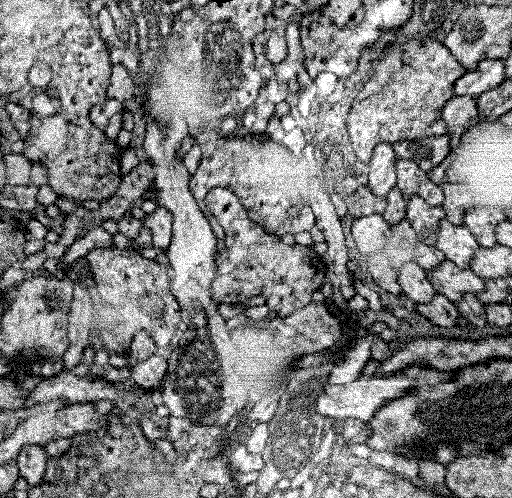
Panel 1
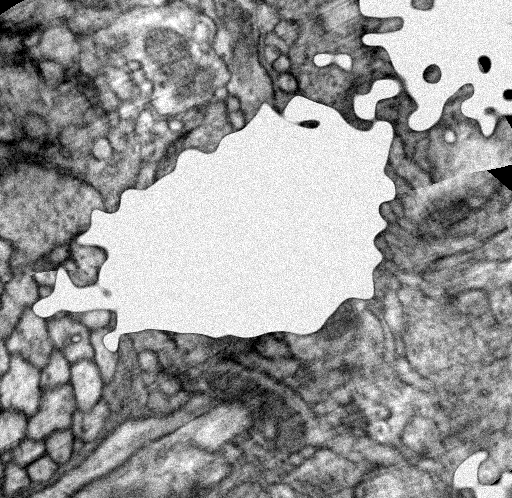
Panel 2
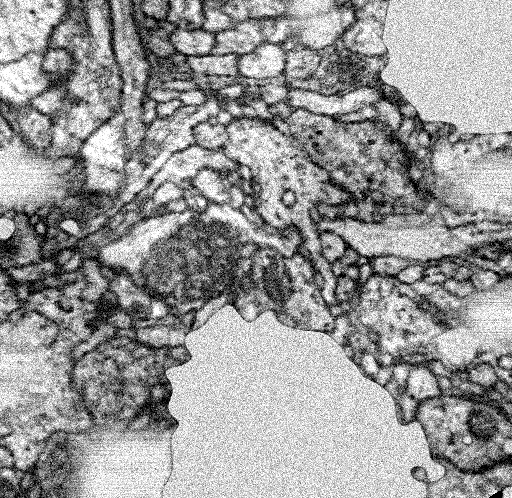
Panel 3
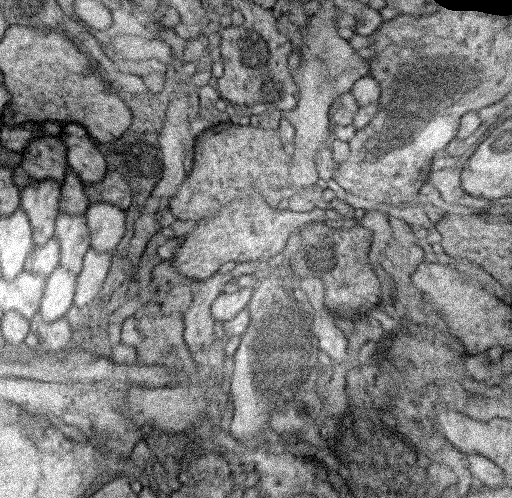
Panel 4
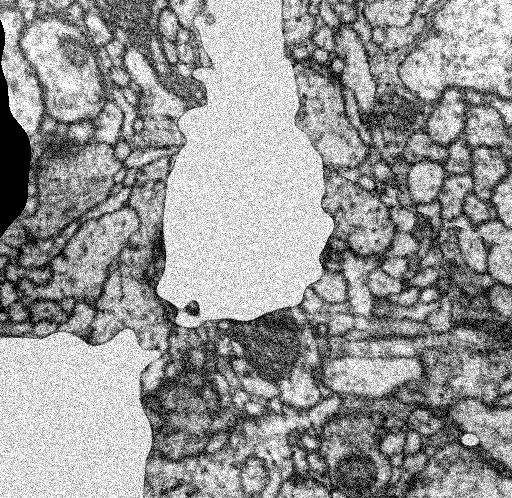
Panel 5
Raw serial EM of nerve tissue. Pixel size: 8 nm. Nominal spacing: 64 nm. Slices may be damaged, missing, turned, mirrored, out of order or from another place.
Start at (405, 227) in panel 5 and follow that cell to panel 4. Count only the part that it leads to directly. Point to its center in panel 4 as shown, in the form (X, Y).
(167, 251)

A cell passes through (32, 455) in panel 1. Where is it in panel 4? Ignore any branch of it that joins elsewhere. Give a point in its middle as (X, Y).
(440, 473)

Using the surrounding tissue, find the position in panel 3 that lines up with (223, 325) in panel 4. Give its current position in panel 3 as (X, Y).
(191, 186)

